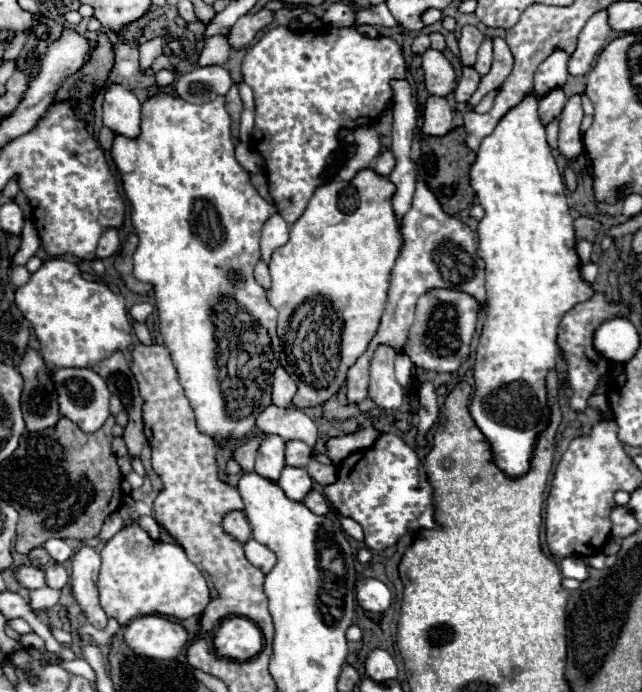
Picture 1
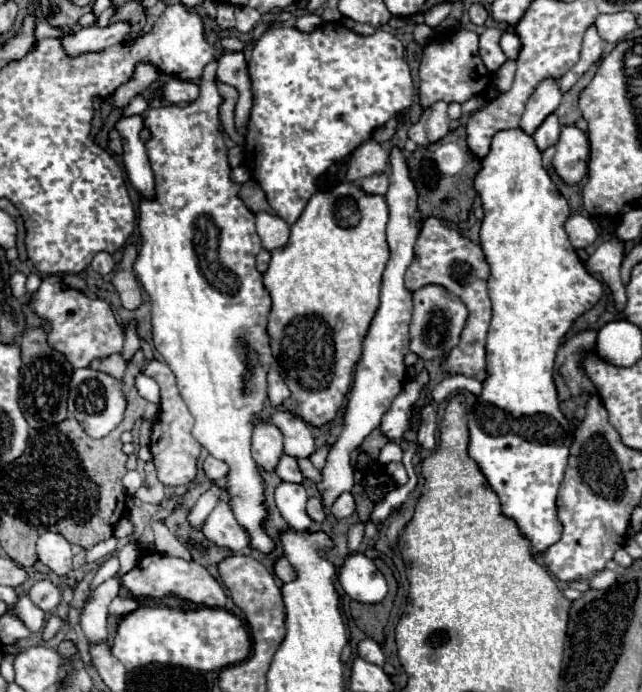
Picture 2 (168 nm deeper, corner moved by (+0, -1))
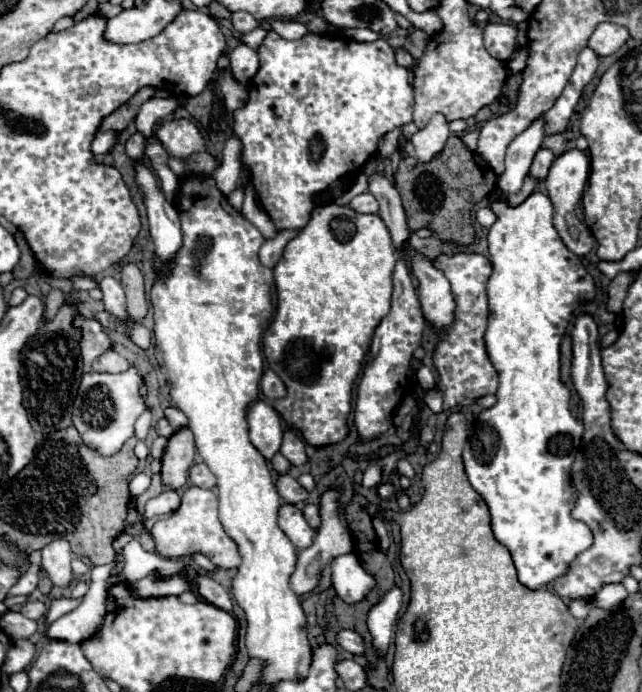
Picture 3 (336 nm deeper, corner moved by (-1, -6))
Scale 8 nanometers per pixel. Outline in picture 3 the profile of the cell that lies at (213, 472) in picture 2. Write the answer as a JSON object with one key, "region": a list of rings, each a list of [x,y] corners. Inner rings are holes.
{"region":[[[194,464],[190,468],[190,482],[198,488],[214,488],[216,486],[216,476],[210,472],[210,468],[202,464]]]}

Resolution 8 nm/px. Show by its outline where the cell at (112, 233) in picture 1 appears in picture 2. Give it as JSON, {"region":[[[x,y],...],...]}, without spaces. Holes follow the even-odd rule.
{"region":[[[97,253],[97,255],[93,257],[91,267],[93,267],[93,271],[97,271],[99,275],[107,275],[107,273],[111,273],[111,271],[115,269],[115,261],[113,261],[113,257],[111,257],[109,253]]]}

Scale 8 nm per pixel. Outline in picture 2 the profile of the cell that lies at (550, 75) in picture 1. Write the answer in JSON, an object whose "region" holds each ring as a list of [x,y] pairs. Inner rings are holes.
{"region":[[[545,79],[531,95],[525,113],[519,121],[519,129],[523,133],[533,135],[533,129],[537,129],[537,125],[541,125],[541,121],[545,121],[545,117],[549,117],[549,113],[553,113],[559,107],[561,99],[563,97],[559,91],[559,83],[553,79]]]}

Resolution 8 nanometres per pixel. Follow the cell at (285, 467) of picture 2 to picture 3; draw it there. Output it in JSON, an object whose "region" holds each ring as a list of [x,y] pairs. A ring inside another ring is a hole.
{"region":[[[290,474],[278,476],[276,488],[278,488],[278,494],[284,498],[284,502],[290,502],[290,504],[300,504],[300,502],[306,502],[308,498],[308,492]]]}

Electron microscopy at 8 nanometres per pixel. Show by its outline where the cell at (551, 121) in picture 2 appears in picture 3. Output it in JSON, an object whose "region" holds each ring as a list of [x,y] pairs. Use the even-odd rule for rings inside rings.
{"region":[[[540,148],[534,156],[534,162],[532,162],[532,168],[530,168],[530,174],[538,180],[544,180],[546,174],[548,174],[548,168],[554,160],[554,152],[550,148]]]}

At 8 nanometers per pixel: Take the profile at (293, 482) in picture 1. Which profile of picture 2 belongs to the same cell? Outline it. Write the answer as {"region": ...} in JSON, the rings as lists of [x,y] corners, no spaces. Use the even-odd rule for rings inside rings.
{"region":[[[281,483],[275,489],[275,505],[293,531],[309,531],[313,525],[313,521],[305,513],[305,503],[307,503],[307,493],[303,485]]]}

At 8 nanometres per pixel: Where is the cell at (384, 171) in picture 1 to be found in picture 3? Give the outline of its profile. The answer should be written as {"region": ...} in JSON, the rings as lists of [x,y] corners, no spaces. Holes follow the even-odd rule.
{"region":[[[364,192],[364,194],[358,194],[350,200],[350,206],[362,214],[376,214],[378,212],[378,200],[370,194],[370,192]]]}

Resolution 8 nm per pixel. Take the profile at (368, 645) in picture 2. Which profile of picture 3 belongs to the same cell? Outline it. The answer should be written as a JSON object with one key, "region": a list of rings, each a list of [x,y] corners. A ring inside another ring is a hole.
{"region":[[[340,630],[338,632],[338,644],[354,656],[364,656],[364,652],[366,652],[366,644],[364,644],[362,636],[354,630]]]}

